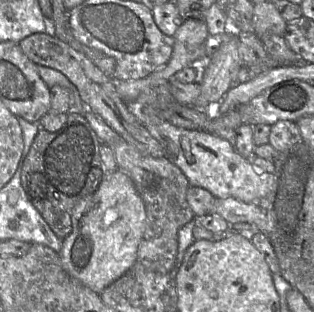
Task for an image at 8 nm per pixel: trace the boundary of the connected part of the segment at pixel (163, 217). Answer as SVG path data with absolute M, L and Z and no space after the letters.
M121 137L108 146L113 151L118 169L130 177L145 205L146 229L138 247L137 261L152 271L169 273L176 264L178 231L195 218L186 198L189 181L167 156L153 158L143 155Z

